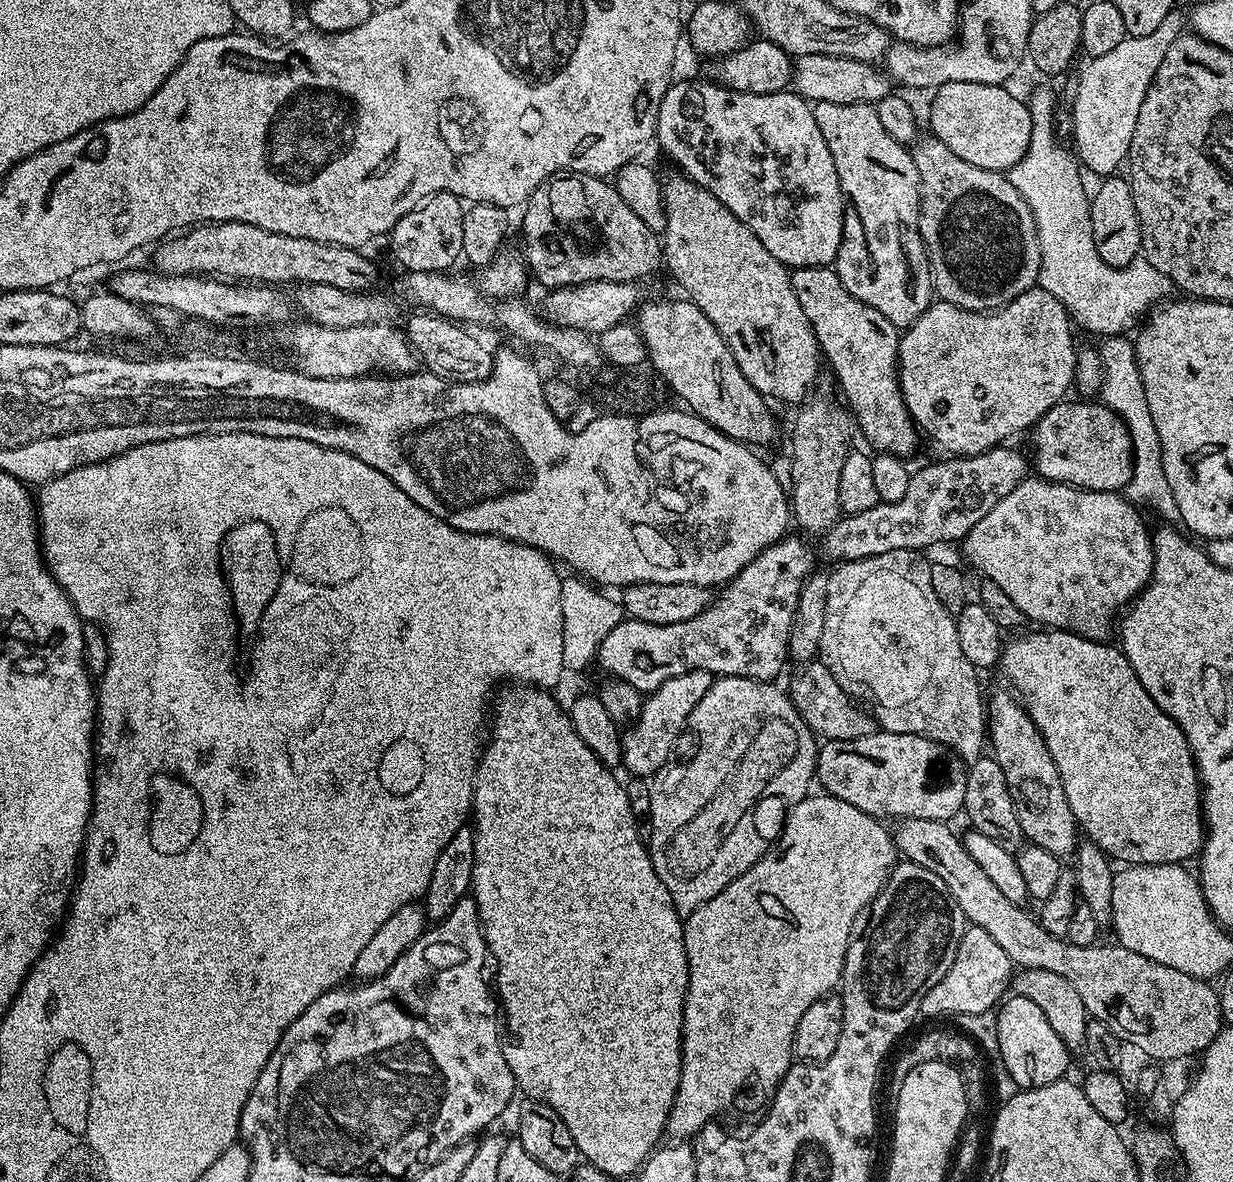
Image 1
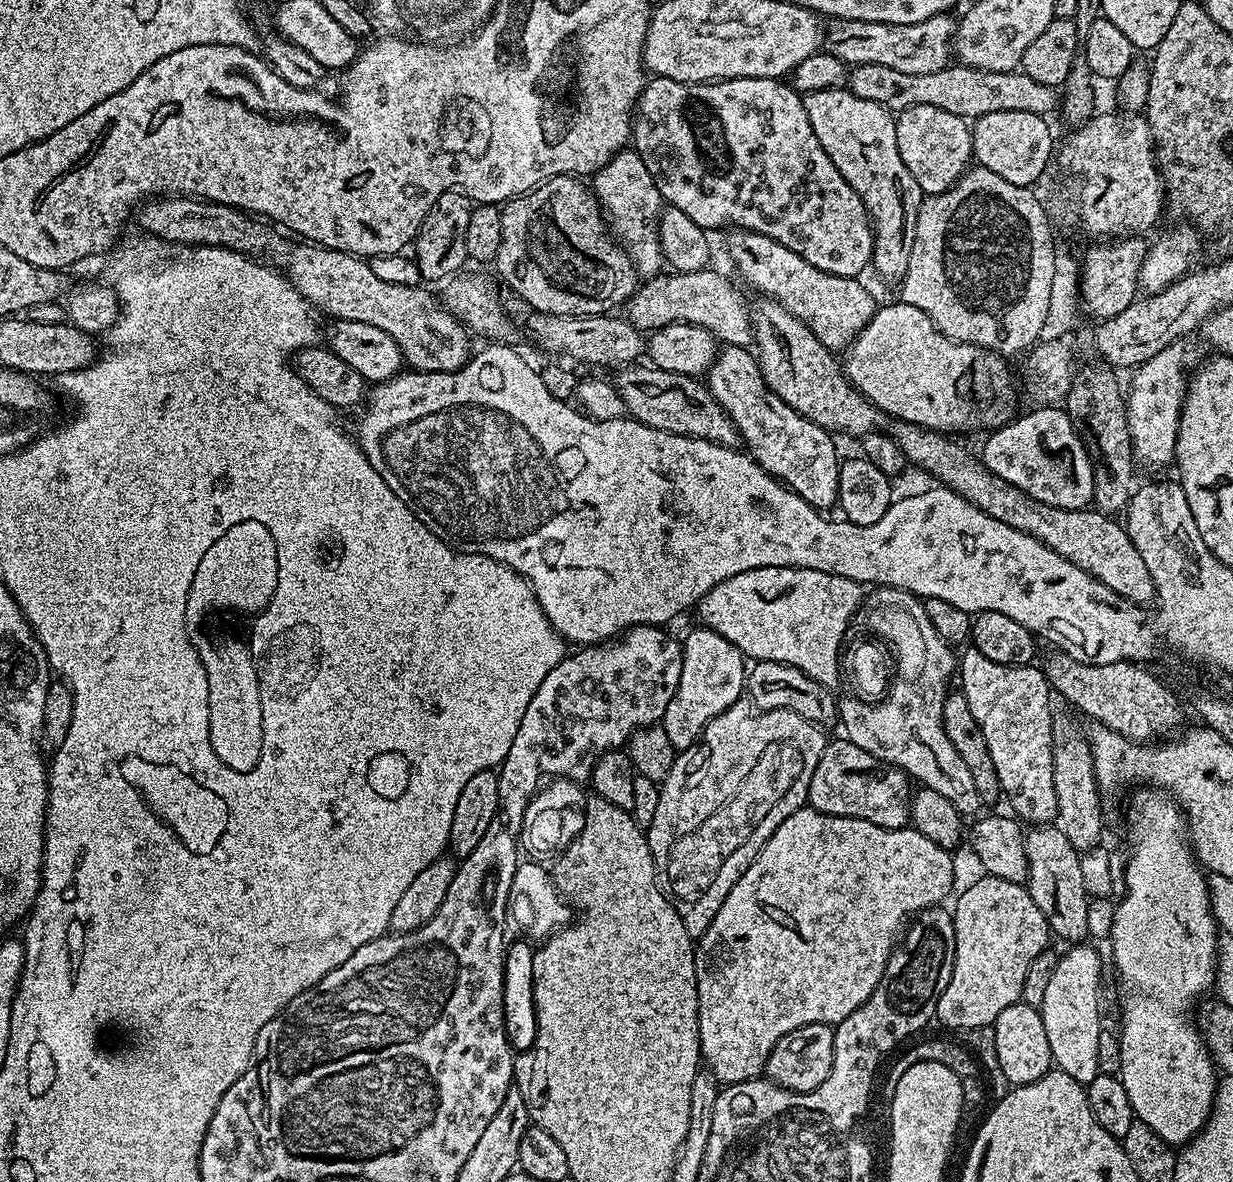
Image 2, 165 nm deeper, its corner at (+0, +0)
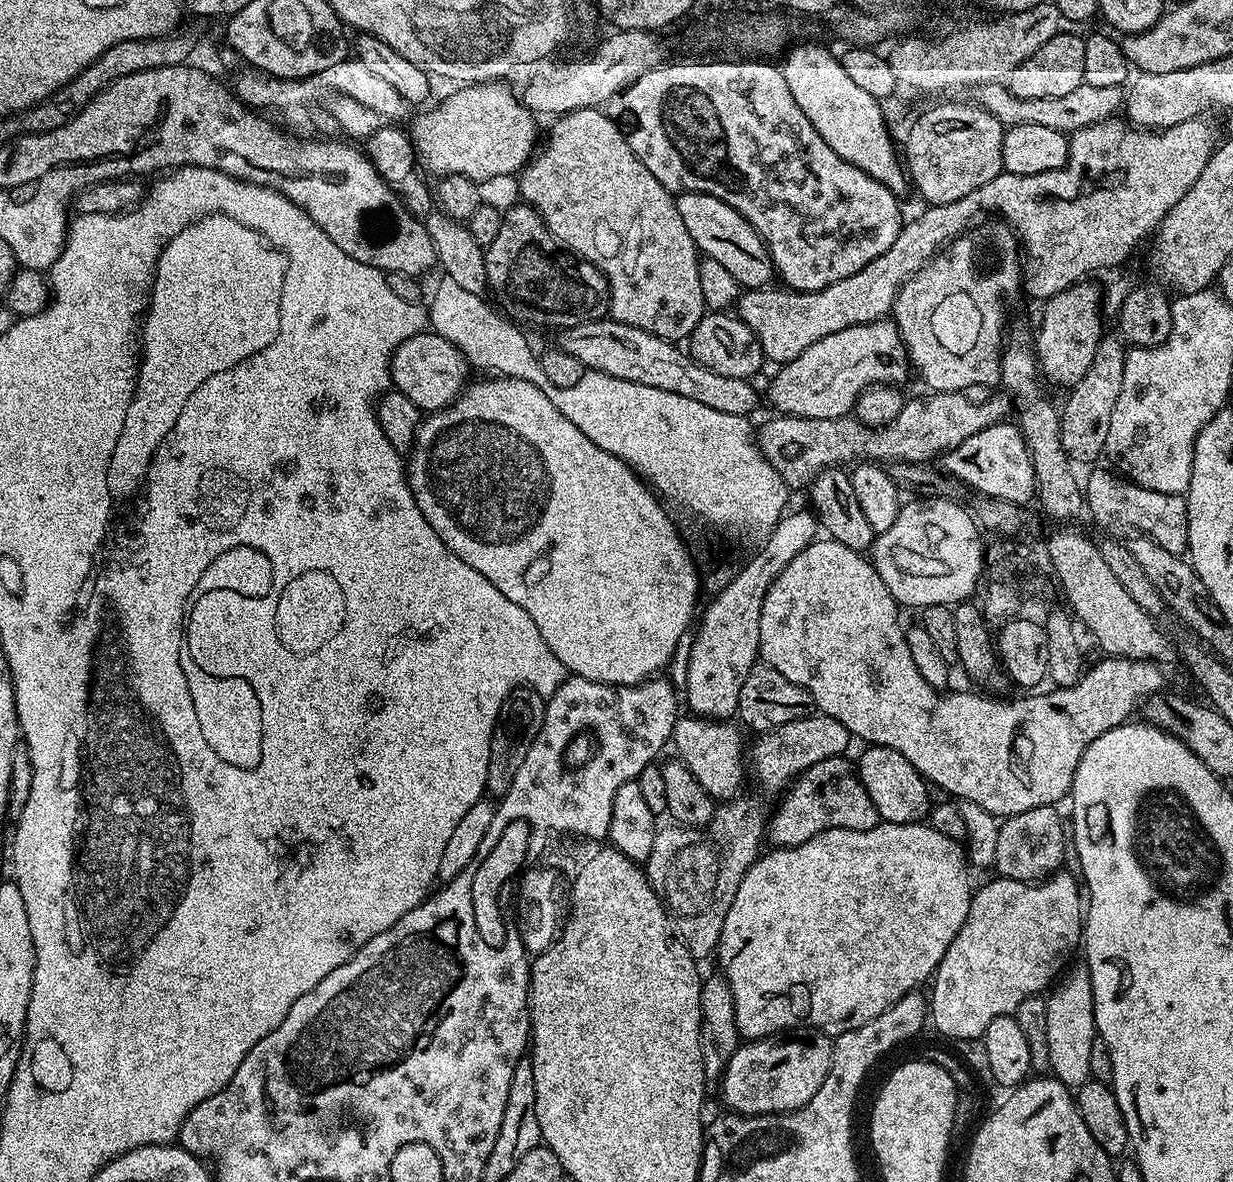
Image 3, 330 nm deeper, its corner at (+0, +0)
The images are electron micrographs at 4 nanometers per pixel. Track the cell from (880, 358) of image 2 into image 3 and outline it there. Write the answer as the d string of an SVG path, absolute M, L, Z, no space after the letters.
M885 318L870 324L859 324L846 330L838 330L838 334L826 334L826 338L814 342L814 346L806 346L806 350L802 350L798 358L783 365L779 371L768 388L768 400L776 407L777 413L802 418L836 420L840 416L849 415L855 409L858 398L866 389L878 384L903 385L908 372L910 376L910 359L900 331L891 319Z

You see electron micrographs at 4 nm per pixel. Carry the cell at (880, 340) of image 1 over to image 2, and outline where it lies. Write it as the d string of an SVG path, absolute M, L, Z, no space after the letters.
M737 227L729 232L732 233L728 236L728 256L744 275L745 282L753 284L760 294L776 300L803 324L810 326L822 346L833 350L847 349L876 313L878 301L859 284L859 279L826 274L798 258L794 250L786 250L786 246L774 242L774 238L766 238L766 234Z

